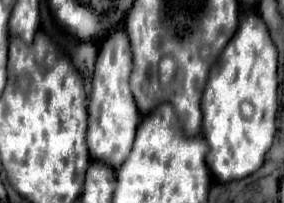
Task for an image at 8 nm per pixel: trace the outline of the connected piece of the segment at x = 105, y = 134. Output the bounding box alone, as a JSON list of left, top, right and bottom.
[87,30,141,168]

